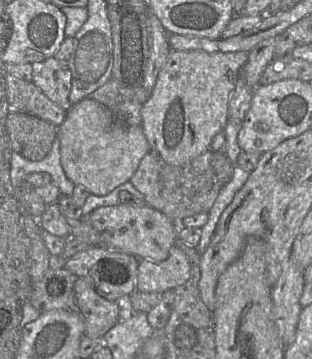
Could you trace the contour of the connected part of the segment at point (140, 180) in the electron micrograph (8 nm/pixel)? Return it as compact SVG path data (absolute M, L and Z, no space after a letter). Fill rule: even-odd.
M150 149L141 159L130 182L144 195L149 206L172 220L208 213L222 188L211 165L212 154L213 151L208 149L184 164L174 165L167 163L155 150Z

